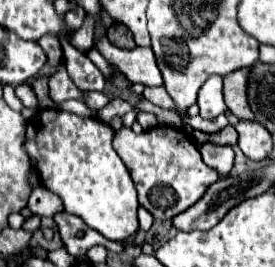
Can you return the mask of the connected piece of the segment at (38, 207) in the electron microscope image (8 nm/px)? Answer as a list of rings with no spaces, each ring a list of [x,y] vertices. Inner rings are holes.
[[[44,185],[32,189],[32,195],[28,199],[28,209],[38,217],[54,217],[56,213],[64,211],[60,197],[50,189],[46,189]]]

